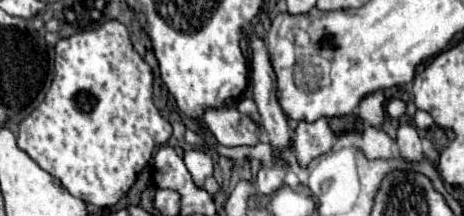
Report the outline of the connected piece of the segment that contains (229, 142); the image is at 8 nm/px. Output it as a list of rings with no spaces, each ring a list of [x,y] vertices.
[[[236,108],[208,110],[204,122],[222,146],[256,146],[260,142],[260,124]]]

